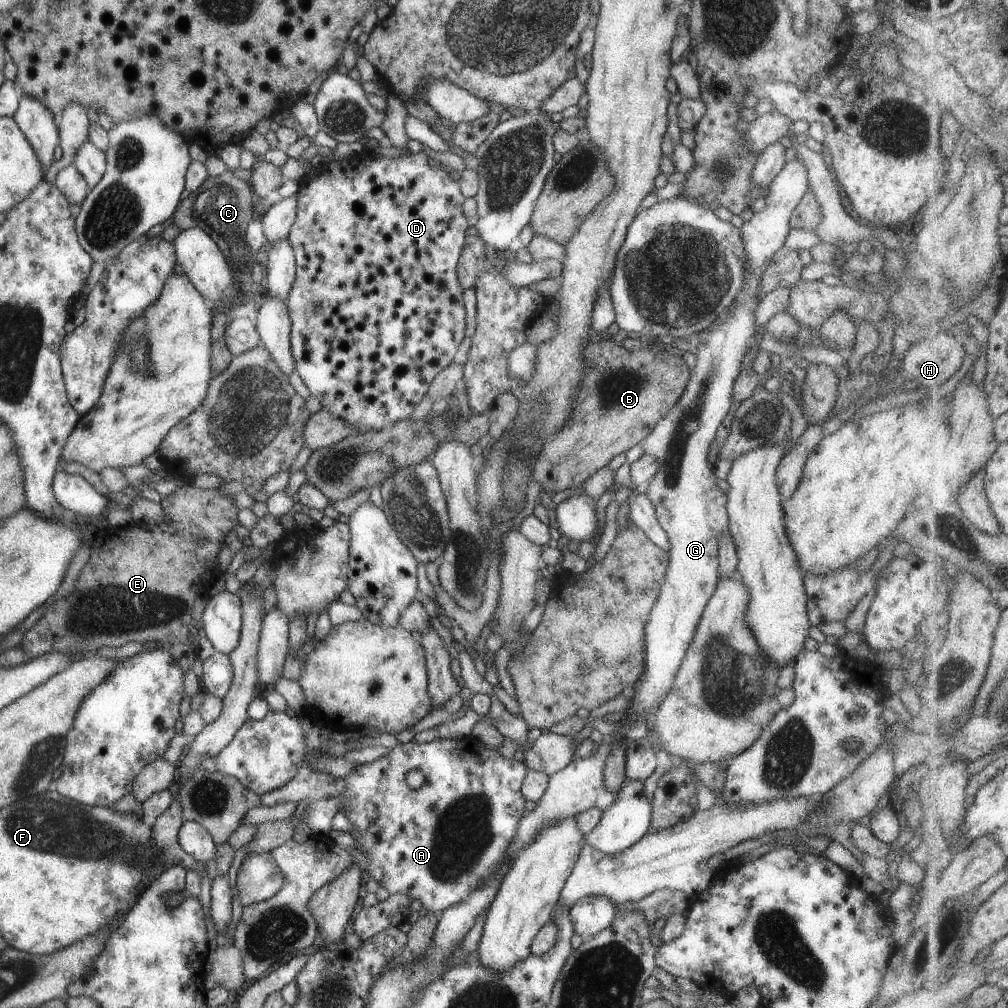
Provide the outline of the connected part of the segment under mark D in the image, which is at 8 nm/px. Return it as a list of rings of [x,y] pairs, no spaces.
[[[344,150],[341,156],[336,160],[328,160],[326,163],[318,165],[316,168],[311,170],[312,174],[307,174],[307,178],[299,183],[298,190],[296,192],[296,207],[295,216],[293,222],[291,223],[291,228],[287,233],[286,239],[291,245],[292,253],[294,256],[295,263],[295,276],[288,292],[285,304],[287,307],[288,317],[290,318],[290,353],[293,357],[295,366],[294,370],[298,374],[299,378],[304,382],[305,386],[308,388],[310,395],[314,396],[322,406],[323,409],[328,410],[333,416],[344,420],[345,423],[352,426],[352,432],[358,433],[359,431],[366,431],[367,429],[382,429],[387,425],[392,425],[396,420],[409,417],[413,410],[413,406],[417,404],[423,396],[426,395],[428,386],[431,384],[435,375],[443,370],[449,363],[454,359],[458,358],[457,346],[461,340],[463,340],[463,328],[465,326],[465,310],[463,309],[463,303],[461,300],[462,288],[459,284],[455,267],[458,261],[458,256],[460,255],[461,247],[463,246],[463,237],[465,236],[465,230],[467,230],[467,220],[463,215],[461,210],[461,204],[463,204],[464,196],[461,194],[460,186],[458,181],[453,181],[446,169],[436,168],[428,163],[429,158],[419,151],[418,153],[406,153],[402,156],[397,156],[395,158],[371,158],[369,150],[364,151],[361,154],[354,154],[351,158],[347,158]]]

